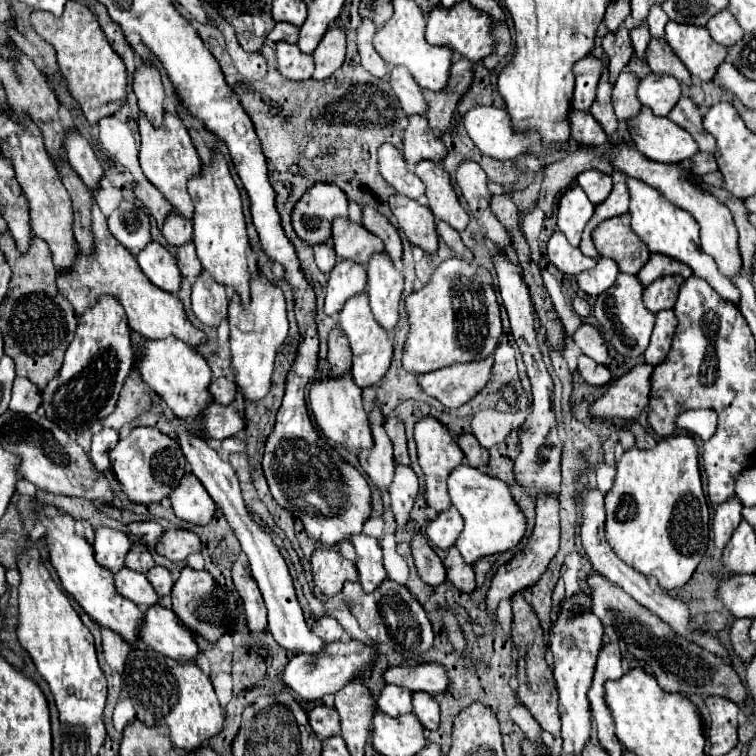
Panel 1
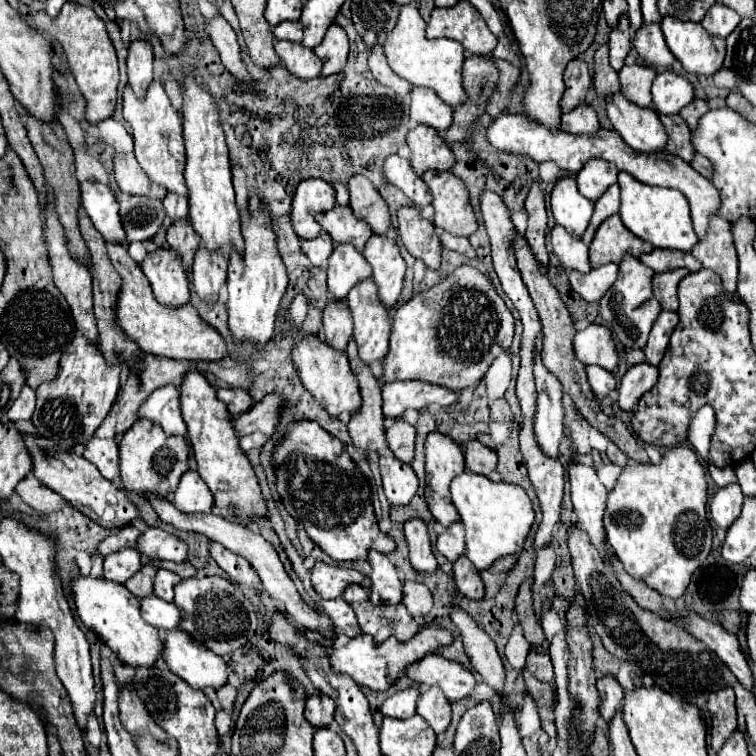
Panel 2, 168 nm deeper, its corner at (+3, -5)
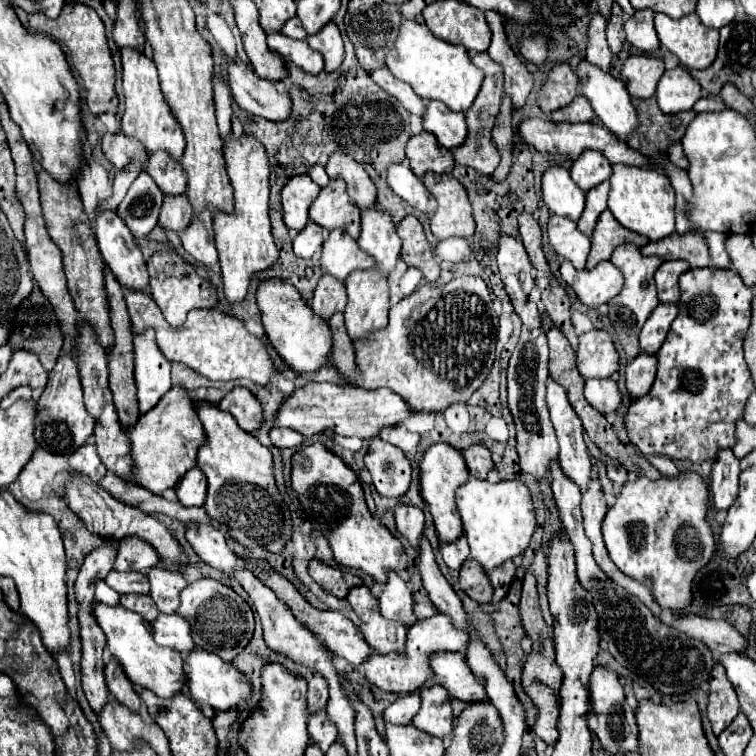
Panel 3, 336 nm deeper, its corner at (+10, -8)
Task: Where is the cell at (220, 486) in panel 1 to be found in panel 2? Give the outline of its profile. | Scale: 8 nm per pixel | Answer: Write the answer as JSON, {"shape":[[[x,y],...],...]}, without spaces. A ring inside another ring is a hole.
{"shape":[[[169,383],[157,387],[147,401],[139,407],[139,417],[147,417],[155,423],[159,423],[165,433],[169,435],[187,435],[187,427],[181,417],[181,405],[179,405],[179,387]]]}

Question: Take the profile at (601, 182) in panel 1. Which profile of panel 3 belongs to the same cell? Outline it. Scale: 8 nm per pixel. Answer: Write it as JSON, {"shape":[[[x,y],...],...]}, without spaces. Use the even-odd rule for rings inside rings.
{"shape":[[[588,150],[584,152],[570,168],[570,176],[576,182],[576,186],[584,192],[588,192],[590,188],[598,186],[600,182],[608,180],[612,172],[612,166],[608,164],[608,160],[596,152],[596,150]]]}

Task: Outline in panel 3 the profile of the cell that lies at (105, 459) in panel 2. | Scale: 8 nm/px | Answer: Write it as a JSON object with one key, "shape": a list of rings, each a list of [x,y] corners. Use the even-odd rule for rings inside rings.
{"shape":[[[94,442],[84,444],[82,448],[78,448],[72,456],[70,456],[70,468],[90,476],[90,480],[100,482],[106,474],[106,466],[100,462],[100,456],[96,452]]]}

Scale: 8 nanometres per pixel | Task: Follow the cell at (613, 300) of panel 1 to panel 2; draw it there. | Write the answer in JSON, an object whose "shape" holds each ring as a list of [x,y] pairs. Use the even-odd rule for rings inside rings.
{"shape":[[[627,255],[619,263],[619,277],[617,277],[615,285],[601,299],[599,313],[611,325],[611,331],[617,333],[617,337],[625,349],[643,349],[647,343],[651,325],[657,319],[657,315],[661,313],[661,305],[653,295],[653,285],[651,285],[653,275],[655,275],[653,269],[643,265],[637,257]]]}

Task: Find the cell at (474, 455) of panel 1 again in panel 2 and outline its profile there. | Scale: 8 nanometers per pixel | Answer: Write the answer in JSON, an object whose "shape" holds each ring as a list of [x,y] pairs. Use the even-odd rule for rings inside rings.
{"shape":[[[469,441],[465,445],[465,463],[473,473],[489,475],[497,467],[497,453],[481,441]]]}

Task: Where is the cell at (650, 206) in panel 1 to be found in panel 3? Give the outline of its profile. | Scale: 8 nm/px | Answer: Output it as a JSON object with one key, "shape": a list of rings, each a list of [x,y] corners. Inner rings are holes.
{"shape":[[[612,164],[610,184],[612,188],[608,196],[608,210],[624,228],[646,236],[650,242],[658,242],[676,232],[674,230],[674,192],[666,176],[650,168]]]}

